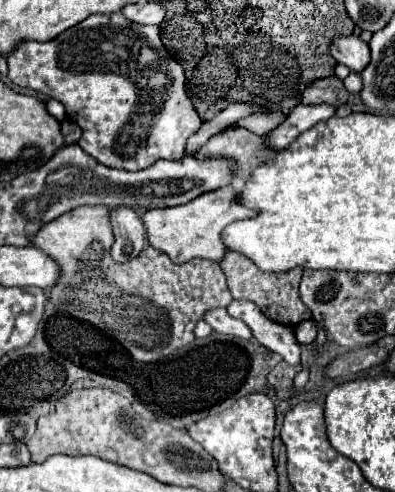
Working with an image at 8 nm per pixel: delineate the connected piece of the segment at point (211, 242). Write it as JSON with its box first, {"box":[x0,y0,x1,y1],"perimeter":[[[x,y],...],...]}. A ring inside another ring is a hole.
{"box":[143,186,259,264],"perimeter":[[[225,186],[213,192],[205,192],[199,198],[173,208],[159,208],[159,210],[147,210],[143,214],[145,230],[149,244],[161,252],[165,252],[171,262],[181,264],[189,262],[191,258],[207,258],[219,262],[225,254],[225,246],[221,240],[221,232],[227,224],[243,218],[251,218],[259,214],[259,210],[247,208],[239,202],[239,194],[233,186]]]}

